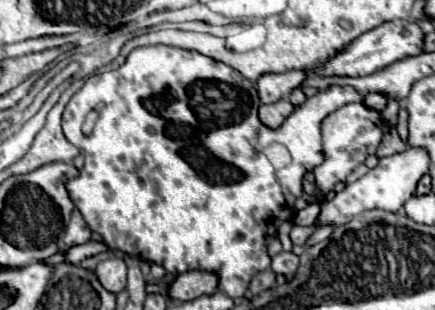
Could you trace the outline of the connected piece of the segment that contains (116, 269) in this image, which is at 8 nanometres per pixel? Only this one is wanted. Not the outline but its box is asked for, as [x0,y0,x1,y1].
[96,256,128,294]

